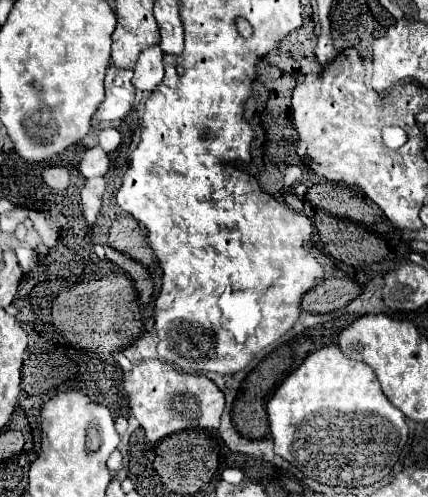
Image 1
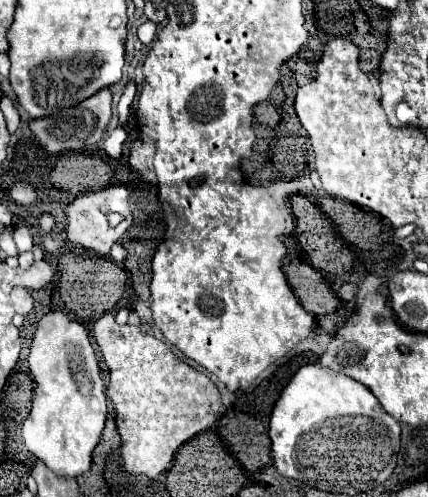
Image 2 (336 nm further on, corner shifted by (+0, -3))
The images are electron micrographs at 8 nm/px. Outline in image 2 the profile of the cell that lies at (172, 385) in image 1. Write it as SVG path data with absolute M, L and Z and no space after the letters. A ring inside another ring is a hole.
M107 312L105 316L101 316L95 322L93 336L103 352L103 360L109 366L109 374L111 374L111 384L109 384L107 392L109 392L109 396L115 404L115 412L117 412L115 424L117 424L117 432L121 436L123 466L129 474L145 474L145 476L157 480L157 476L171 466L171 460L181 444L191 440L195 434L209 430L219 420L219 408L221 408L219 390L209 376L191 368L189 364L185 364L171 350L169 344L165 344L163 340L159 340L155 336L139 332L137 326L117 324L113 312Z

